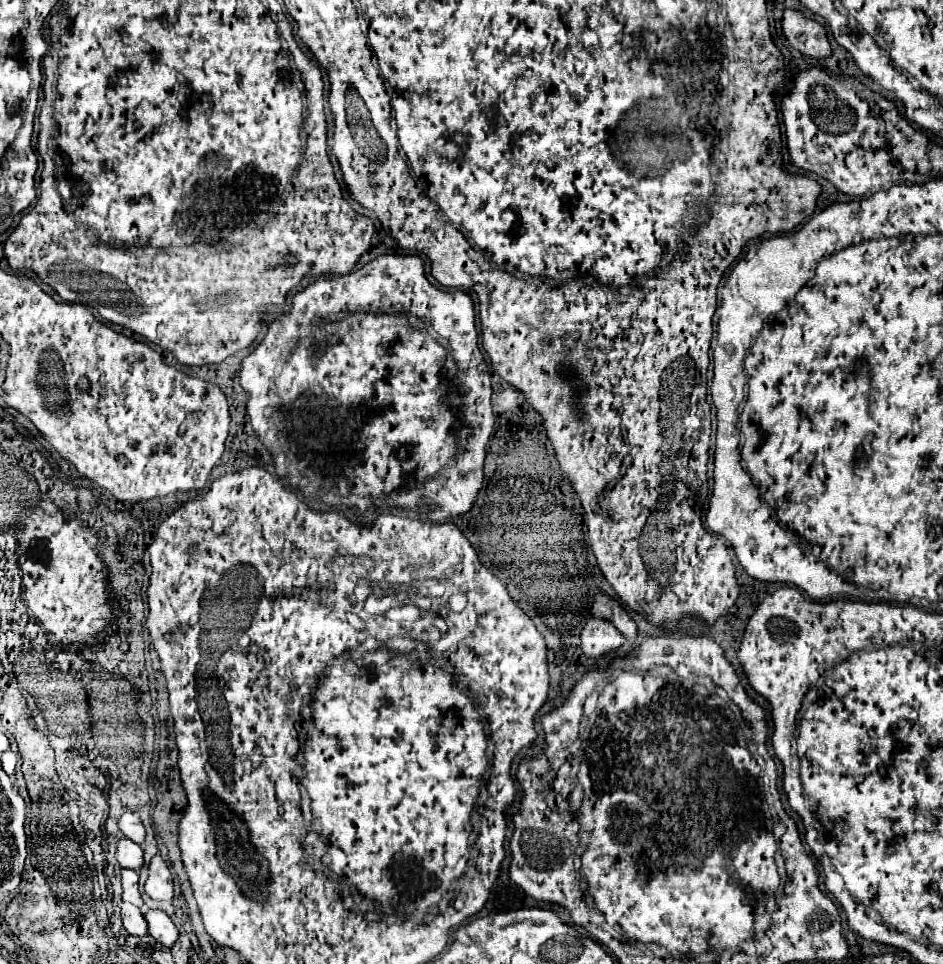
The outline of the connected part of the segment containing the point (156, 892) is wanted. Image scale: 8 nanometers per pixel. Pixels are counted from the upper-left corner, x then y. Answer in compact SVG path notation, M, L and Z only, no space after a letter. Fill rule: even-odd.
M156 854L150 860L148 880L144 884L144 890L146 890L146 894L152 900L168 900L170 902L172 896L174 896L174 890L172 890L172 874L170 874L170 868L162 860L160 854Z

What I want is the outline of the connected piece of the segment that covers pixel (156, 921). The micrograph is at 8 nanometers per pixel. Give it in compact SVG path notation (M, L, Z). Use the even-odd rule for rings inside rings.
M146 910L144 912L144 918L148 922L148 932L158 940L162 942L164 946L172 946L178 938L178 928L174 926L172 918L162 912L162 910Z

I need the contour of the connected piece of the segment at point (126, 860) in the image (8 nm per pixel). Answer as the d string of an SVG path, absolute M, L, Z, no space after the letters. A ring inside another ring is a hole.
M120 838L118 846L116 846L116 860L122 868L130 868L130 870L140 870L144 864L142 858L142 848L128 840L128 838Z

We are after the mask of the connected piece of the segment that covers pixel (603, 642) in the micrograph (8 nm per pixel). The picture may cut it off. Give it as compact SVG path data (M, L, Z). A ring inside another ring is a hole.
M590 614L580 634L580 648L588 658L600 658L606 652L620 648L624 642L626 638L616 630L616 626L612 626L612 622L596 618L594 614Z

